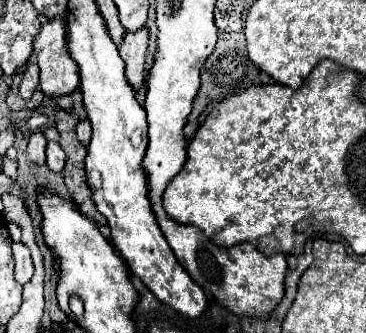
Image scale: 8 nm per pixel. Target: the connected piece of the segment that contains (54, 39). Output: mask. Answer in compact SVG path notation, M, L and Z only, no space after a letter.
M48 20L34 38L34 54L40 66L40 90L50 96L66 96L78 90L78 66L66 50L66 22Z

